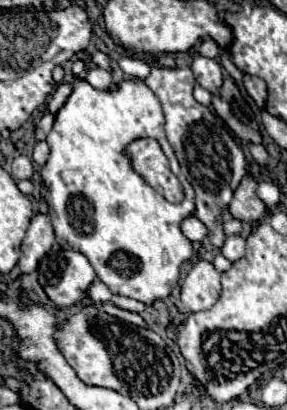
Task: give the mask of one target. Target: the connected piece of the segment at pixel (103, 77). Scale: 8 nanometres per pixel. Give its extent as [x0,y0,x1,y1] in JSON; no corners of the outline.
[85,68,113,90]

